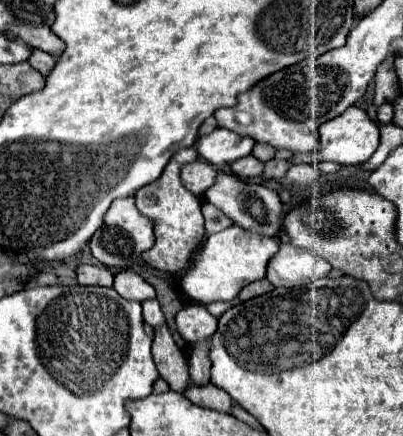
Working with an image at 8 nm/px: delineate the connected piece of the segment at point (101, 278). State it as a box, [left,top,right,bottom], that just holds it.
[75,265,113,287]

